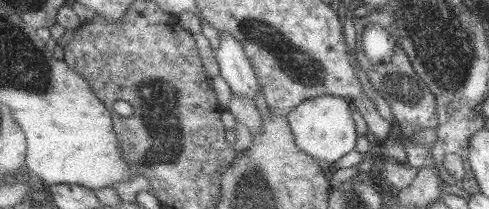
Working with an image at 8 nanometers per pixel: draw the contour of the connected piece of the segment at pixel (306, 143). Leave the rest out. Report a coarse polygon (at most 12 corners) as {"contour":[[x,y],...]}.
{"contour":[[325,95],[288,115],[299,148],[326,164],[355,150],[351,100]]}

